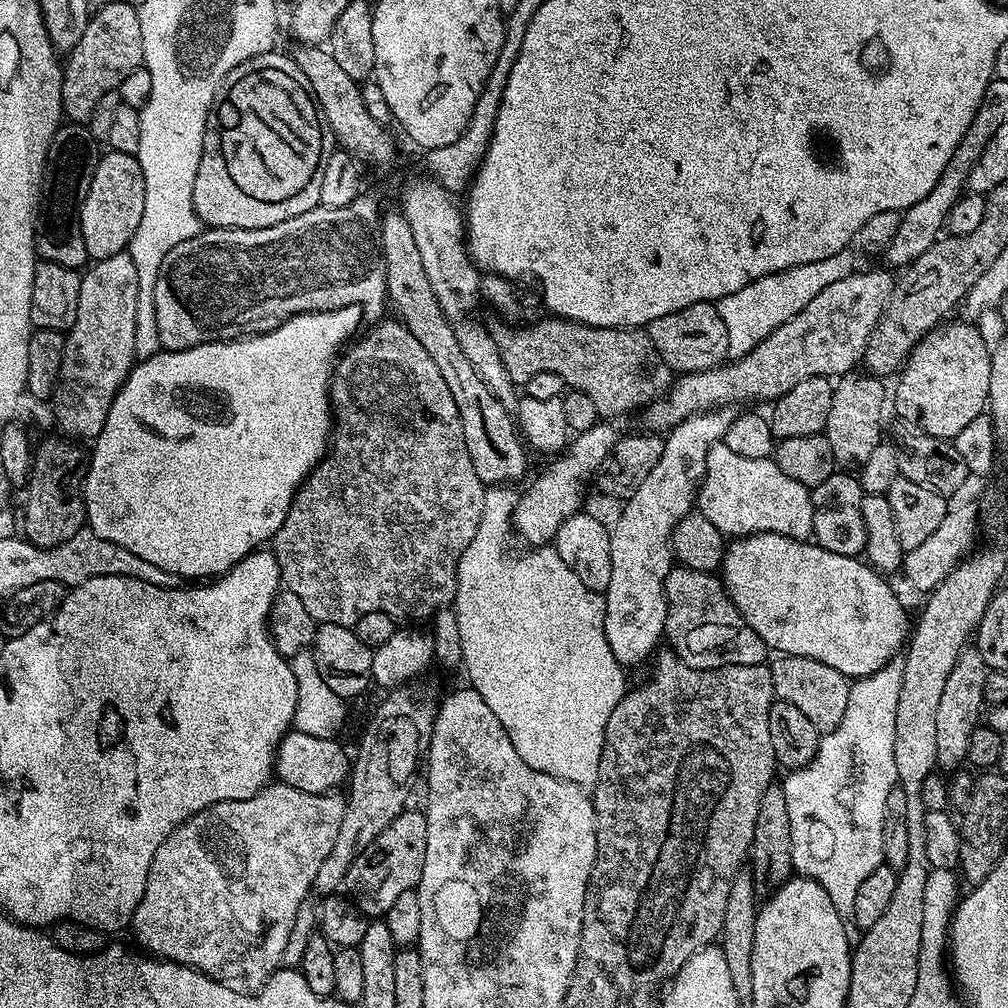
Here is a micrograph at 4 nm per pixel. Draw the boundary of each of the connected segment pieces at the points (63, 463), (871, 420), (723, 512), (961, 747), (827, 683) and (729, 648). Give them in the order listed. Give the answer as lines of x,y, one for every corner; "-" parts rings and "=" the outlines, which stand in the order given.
68,438
44,440
34,452
34,467
28,476
24,496
22,532
34,546
53,548
78,534
86,524
84,514
84,473
86,452
=
845,374
835,381
830,415
826,418
826,426
822,433
830,442
830,450
834,450
834,458
840,466
864,464
867,456
874,451
874,446
882,442
880,419
884,416
885,381
871,374
856,375
=
722,442
706,454
695,507
728,538
753,536
755,532
773,532
803,541
812,536
814,508
810,489
802,482
794,482
794,478
786,478
775,459
746,458
734,454
=
974,646
964,647
947,675
946,686
943,687
942,698
939,699
938,714
935,716
938,736
936,763
941,769
956,768
967,761
970,738
981,723
982,713
985,711
984,695
988,692
988,677
990,671
978,649
=
780,654
775,659
771,661
770,667
776,700
785,700
806,714
821,734
832,732
834,726
842,722
842,714
846,714
846,702
850,698
849,677
834,670
834,666
826,666
826,662
818,662
814,658
=
674,566
666,578
666,622
664,636
667,647
695,668
722,666
754,666
769,659
770,649
750,630
746,618
728,597
721,577
693,568

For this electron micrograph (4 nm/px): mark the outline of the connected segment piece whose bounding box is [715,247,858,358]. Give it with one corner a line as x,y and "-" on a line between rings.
851,247
843,248
838,254
830,258
822,258
822,262
806,262
802,266
787,268
774,274
766,274
750,286
742,286
742,290
734,290
734,294
726,294
722,299
715,301
718,314
722,322
726,322
726,338
728,339
729,357
744,356
758,342
762,342
782,322
790,322
798,310
806,310
826,286
834,282
842,282
842,278
850,278
857,271
856,256

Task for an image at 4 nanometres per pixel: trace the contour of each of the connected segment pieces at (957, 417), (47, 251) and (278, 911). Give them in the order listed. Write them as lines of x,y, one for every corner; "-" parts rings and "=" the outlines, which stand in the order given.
948,323
933,328
912,347
912,353
898,373
900,381
896,384
896,412
901,416
901,421
923,428
926,434
934,438
955,441
956,435
989,407
992,354
990,344
980,337
974,325
=
61,123
48,147
48,161
40,181
40,210
36,213
36,254
58,266
83,269
90,257
86,242
82,242
82,202
90,190
90,178
102,155
98,138
87,123
=
272,782
250,798
211,804
206,810
194,814
184,824
178,825
168,835
166,842
158,846
158,854
154,854
154,862
150,862
150,874
146,878
146,890
142,890
142,902
138,902
138,910
134,910
132,915
130,932
136,935
137,942
141,944
139,947
161,960
172,960
175,964
185,964
188,968
205,972
222,984
230,984
240,990
259,990
276,973
277,968
281,967
282,950
286,950
286,938
290,938
294,918
298,910
305,907
307,900
304,899
308,892
313,891
312,883
322,862
326,862
326,854
334,850
334,838
338,838
338,829
342,827
344,802
345,797
336,792
306,794
294,786

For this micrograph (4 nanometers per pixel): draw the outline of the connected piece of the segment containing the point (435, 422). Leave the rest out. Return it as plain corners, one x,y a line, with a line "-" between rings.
381,319
373,327
377,328
365,340
357,339
339,357
330,385
334,421
330,447
324,459
317,464
314,471
309,472
304,483
296,491
296,497
292,499
292,508
286,514
286,522
282,522
274,537
274,551
283,587
298,594
298,599
302,601
302,606
306,606
310,618
314,618
320,624
354,626
358,618
362,618
362,614
371,612
381,612
397,622
424,622
420,620
426,619
427,616
428,619
433,617
440,608
455,601
456,575
462,550
470,546
470,538
474,538
474,530
478,530
478,522
482,522
484,493
480,490
476,476
473,476
472,466
464,451
464,444
461,443
460,424
457,423
456,417
458,407
454,404
453,395
442,379
438,366
434,366
434,358
426,354
426,346
422,346
422,342
418,342
418,338
414,338
414,334
410,334
408,327
399,319
388,319

